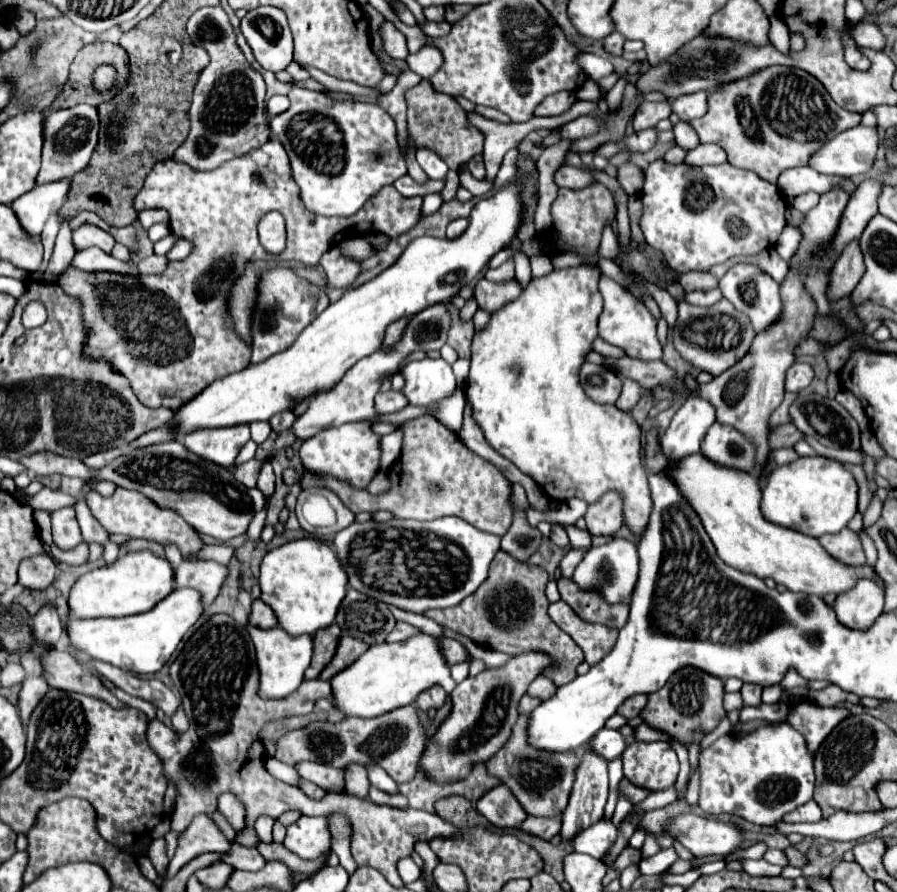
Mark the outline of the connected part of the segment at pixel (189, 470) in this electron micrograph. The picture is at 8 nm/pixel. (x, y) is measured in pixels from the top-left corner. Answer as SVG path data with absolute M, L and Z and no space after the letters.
M180 441L132 449L126 455L104 465L102 469L90 469L80 459L62 457L50 451L26 455L20 459L20 463L38 477L66 475L78 477L86 483L112 481L116 487L134 489L146 495L150 501L154 501L160 509L172 509L186 523L196 527L196 531L210 535L218 541L228 541L246 533L254 513L258 513L264 507L264 497L256 487L244 487L240 481L236 481L230 469L202 459L200 455L188 451Z

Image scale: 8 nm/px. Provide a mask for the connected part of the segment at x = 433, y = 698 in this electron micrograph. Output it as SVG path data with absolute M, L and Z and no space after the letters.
M432 687L432 691L424 691L424 695L420 695L416 703L424 713L428 709L440 709L446 703L446 691L440 691L440 687Z

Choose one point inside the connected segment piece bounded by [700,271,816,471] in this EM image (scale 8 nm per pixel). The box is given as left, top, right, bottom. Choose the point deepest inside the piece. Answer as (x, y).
(744, 396)

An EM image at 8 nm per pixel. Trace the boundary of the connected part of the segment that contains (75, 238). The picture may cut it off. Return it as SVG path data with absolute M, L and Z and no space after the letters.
M86 223L86 225L80 225L78 229L72 231L72 243L74 243L76 251L84 251L88 247L98 247L104 253L110 253L116 241L110 233L102 231L100 227L94 227L94 225Z

